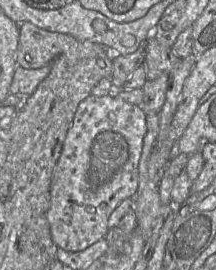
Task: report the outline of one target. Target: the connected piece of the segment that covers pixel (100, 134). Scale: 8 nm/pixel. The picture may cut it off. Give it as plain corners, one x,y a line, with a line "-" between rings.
115,91
106,96
90,94
78,105
51,182
47,218
52,239
59,248
79,252
106,238
112,212
123,200
137,193
139,161
146,132
146,113
143,109
116,97

